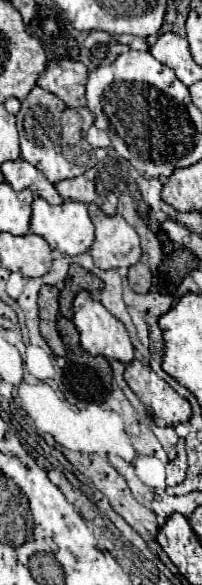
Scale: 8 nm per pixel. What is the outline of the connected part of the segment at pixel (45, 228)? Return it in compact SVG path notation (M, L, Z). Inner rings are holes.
M36 197L34 205L32 205L30 231L40 235L40 237L44 237L54 251L70 255L70 257L76 257L80 253L90 251L90 247L94 243L94 235L96 235L94 233L94 223L90 221L90 215L88 215L88 209L86 209L84 203L66 199L62 205L52 207L44 199L40 199L40 197Z

